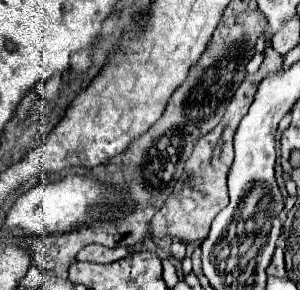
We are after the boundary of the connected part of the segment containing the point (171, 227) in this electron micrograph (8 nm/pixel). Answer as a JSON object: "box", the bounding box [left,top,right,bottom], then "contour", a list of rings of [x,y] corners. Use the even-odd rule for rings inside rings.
{"box":[149,44,283,242],"contour":[[[271,44],[265,48],[265,60],[261,64],[261,68],[255,74],[249,74],[243,84],[239,86],[239,90],[235,92],[233,100],[227,106],[227,112],[223,116],[223,120],[219,122],[217,128],[213,128],[207,136],[203,136],[189,160],[185,162],[185,170],[181,176],[179,184],[179,192],[171,194],[165,202],[165,206],[153,216],[153,220],[149,222],[149,236],[153,240],[157,238],[177,238],[181,242],[203,242],[203,238],[207,236],[213,218],[229,204],[229,196],[227,196],[227,172],[233,164],[233,136],[235,130],[241,122],[241,118],[247,114],[247,108],[251,106],[251,100],[255,98],[255,88],[259,86],[259,80],[263,80],[265,76],[269,76],[271,72],[279,72],[283,68],[283,56],[279,52],[275,52],[271,48]]]}

